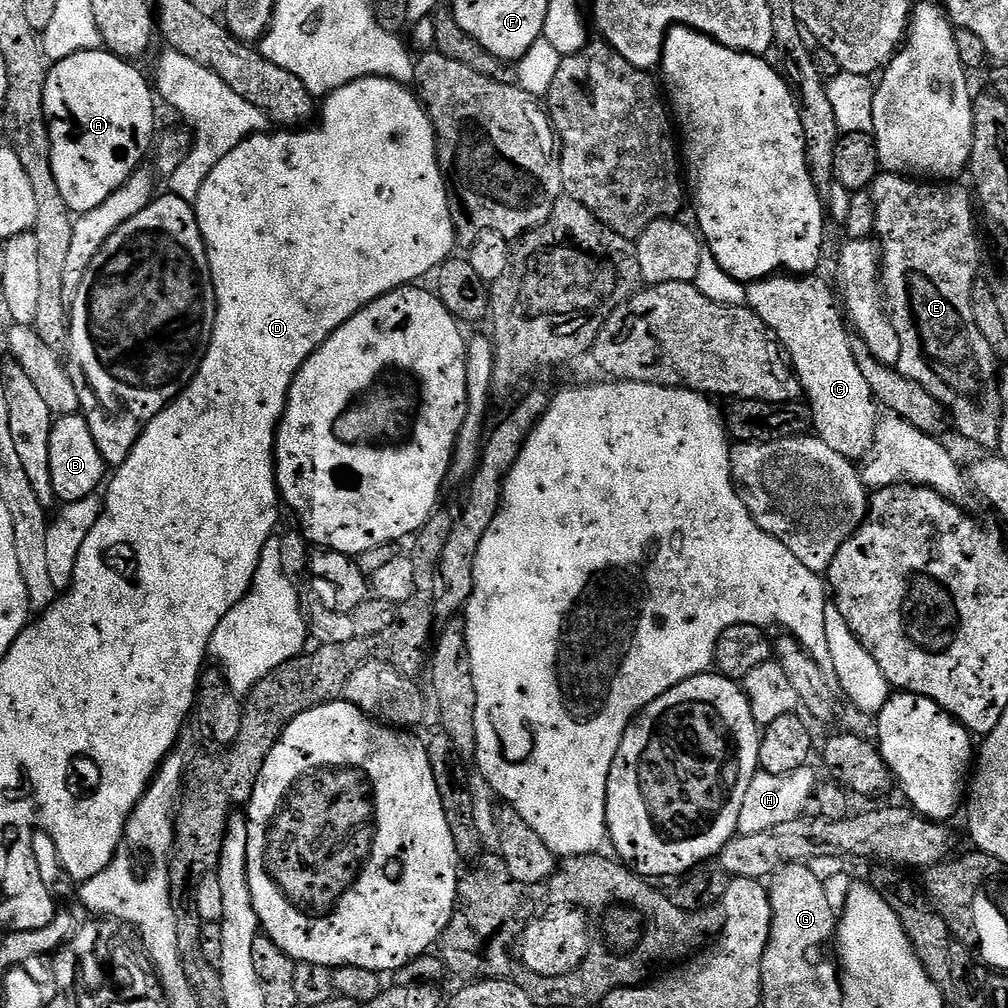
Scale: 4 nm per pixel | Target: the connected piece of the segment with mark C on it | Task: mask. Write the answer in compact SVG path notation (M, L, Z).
M777 274L766 280L751 281L747 285L746 304L780 339L781 349L787 352L796 369L796 376L804 385L806 403L812 409L815 435L826 442L830 450L859 462L872 449L878 401L862 370L858 370L858 362L854 362L853 337L837 293L831 283L828 285L818 277L816 274Z

